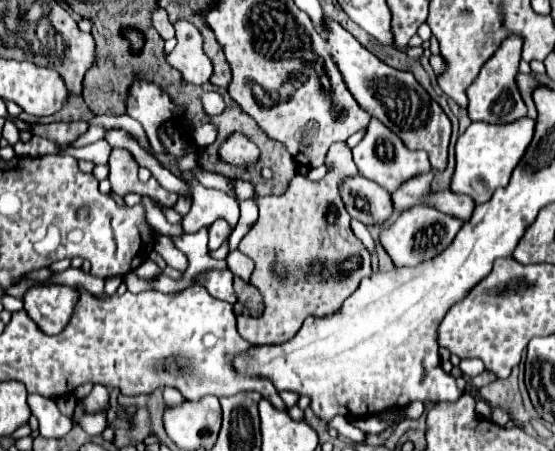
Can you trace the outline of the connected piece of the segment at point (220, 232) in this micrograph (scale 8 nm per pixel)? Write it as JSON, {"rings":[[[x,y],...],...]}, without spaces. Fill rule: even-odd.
{"rings":[[[214,222],[210,226],[210,250],[216,250],[222,246],[226,234],[230,234],[232,229],[226,222]]]}

